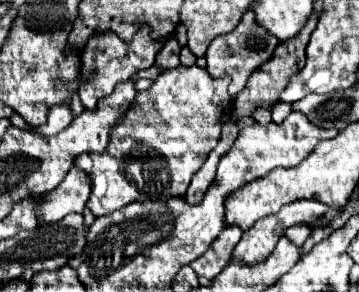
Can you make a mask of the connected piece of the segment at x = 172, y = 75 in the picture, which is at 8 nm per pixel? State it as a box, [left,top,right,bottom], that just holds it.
[76,65,232,217]

